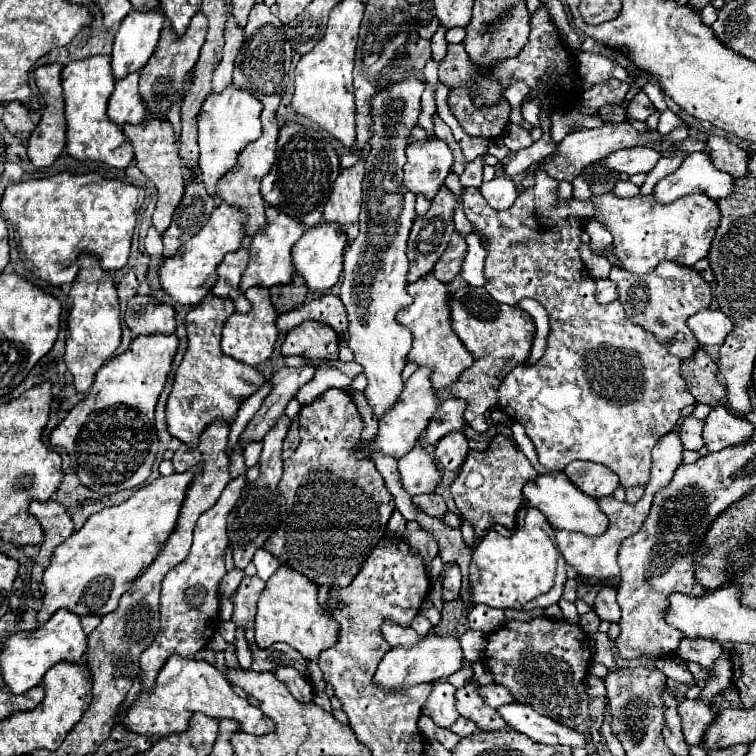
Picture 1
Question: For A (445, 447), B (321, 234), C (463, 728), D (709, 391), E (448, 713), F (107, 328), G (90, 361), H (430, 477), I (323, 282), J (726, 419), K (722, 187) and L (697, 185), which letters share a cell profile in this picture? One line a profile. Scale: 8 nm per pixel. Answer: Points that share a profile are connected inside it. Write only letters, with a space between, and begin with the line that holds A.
A
B I
C
D
E
F G
H
J
K L

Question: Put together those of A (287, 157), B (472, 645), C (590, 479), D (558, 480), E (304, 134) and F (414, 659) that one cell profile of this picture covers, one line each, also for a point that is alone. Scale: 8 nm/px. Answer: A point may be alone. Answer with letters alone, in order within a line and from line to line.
A E
B
C
D
F

